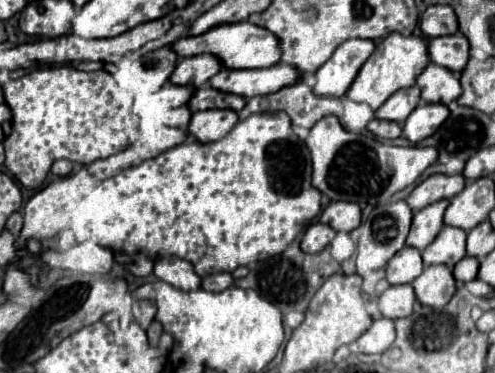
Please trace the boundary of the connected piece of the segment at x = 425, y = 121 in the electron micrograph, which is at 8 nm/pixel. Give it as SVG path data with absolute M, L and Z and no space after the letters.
M419 103L417 109L413 109L413 113L405 119L403 135L411 143L417 143L417 141L433 135L447 117L449 117L449 109L445 105Z

